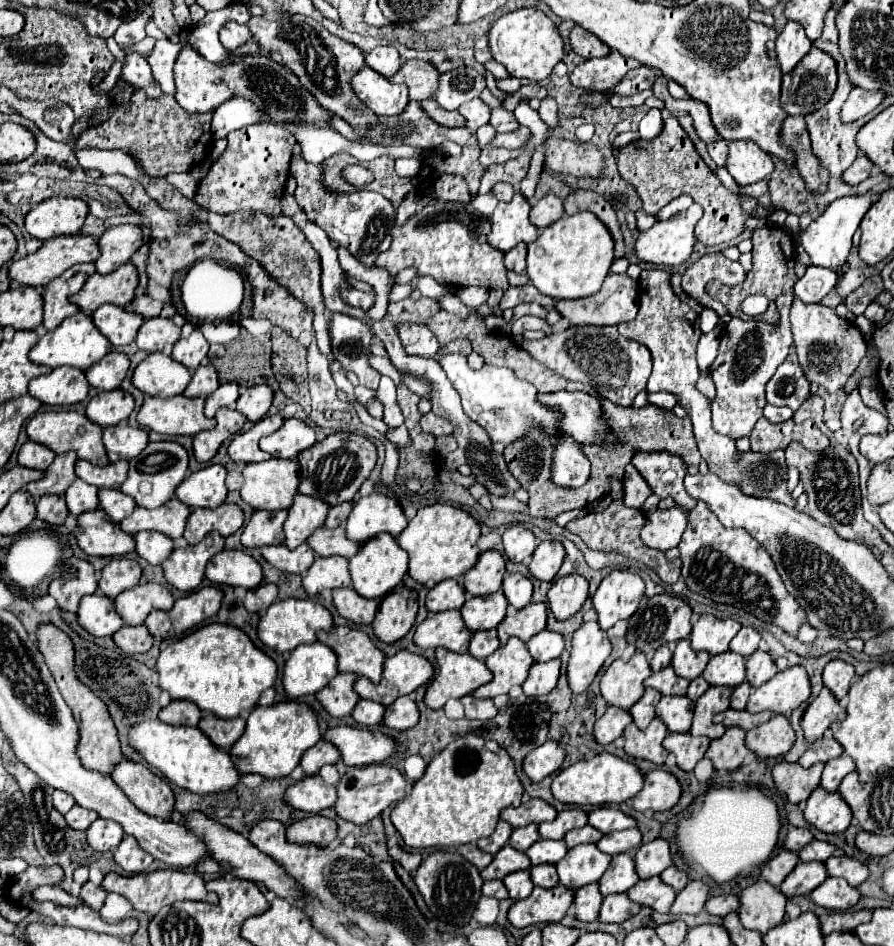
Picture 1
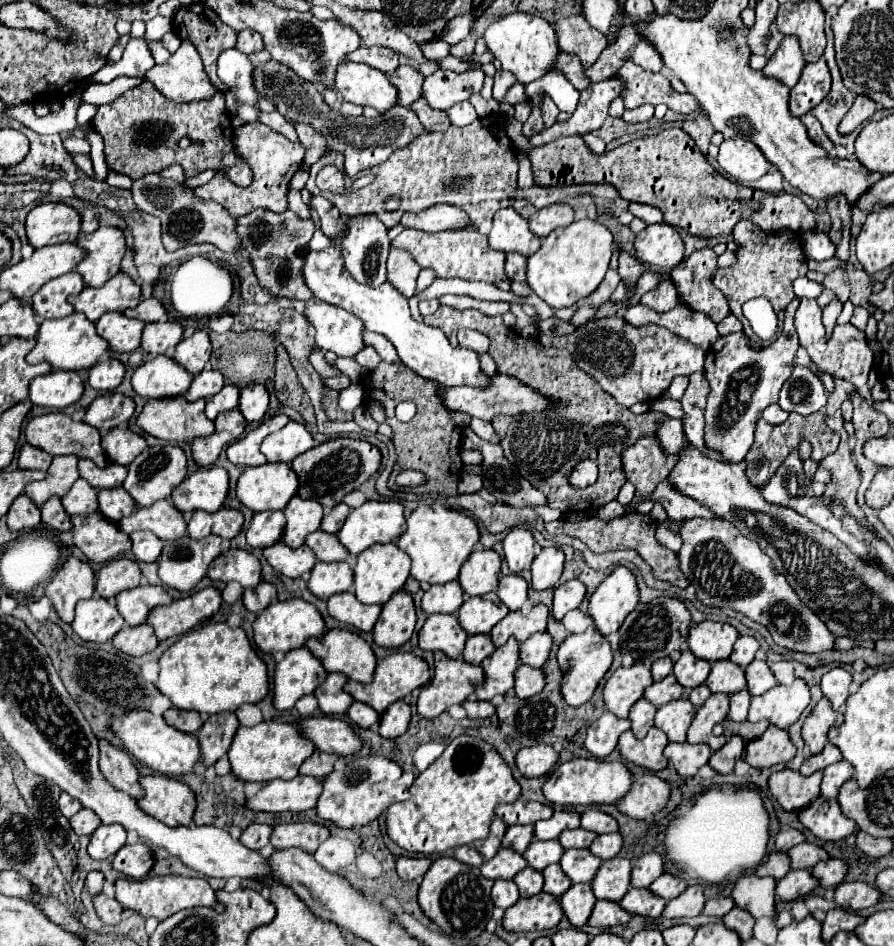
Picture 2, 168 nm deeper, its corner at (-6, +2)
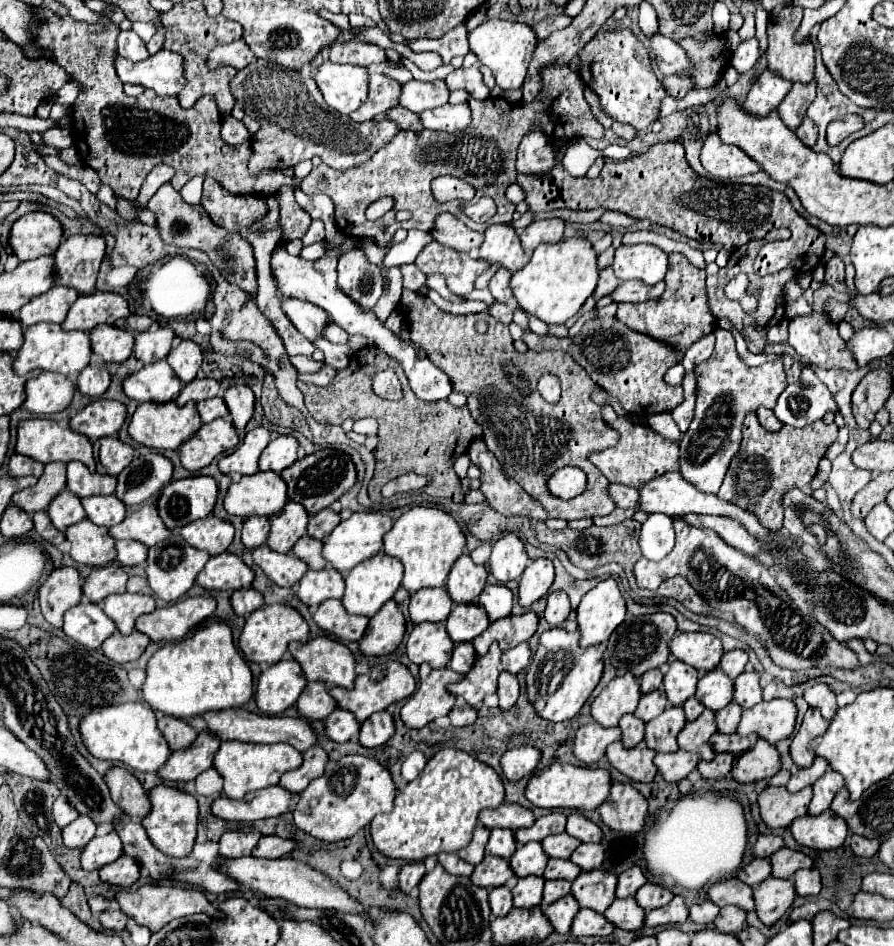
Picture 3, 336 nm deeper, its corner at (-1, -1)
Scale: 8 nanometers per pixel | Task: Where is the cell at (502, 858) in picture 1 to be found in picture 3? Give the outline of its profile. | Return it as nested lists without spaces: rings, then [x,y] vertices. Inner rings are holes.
[[[485,856],[481,864],[475,866],[473,874],[471,874],[471,882],[475,886],[481,888],[497,888],[509,882],[509,878],[513,878],[513,870],[511,866],[503,860],[503,858],[495,858],[495,856]]]

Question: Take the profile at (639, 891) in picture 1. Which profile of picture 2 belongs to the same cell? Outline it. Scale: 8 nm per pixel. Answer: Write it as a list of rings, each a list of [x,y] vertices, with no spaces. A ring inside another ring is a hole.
[[[632,887],[622,899],[620,899],[620,905],[634,913],[634,915],[644,915],[644,917],[660,917],[664,907],[666,907],[666,901],[662,897],[654,897],[650,893],[650,889],[636,889]]]

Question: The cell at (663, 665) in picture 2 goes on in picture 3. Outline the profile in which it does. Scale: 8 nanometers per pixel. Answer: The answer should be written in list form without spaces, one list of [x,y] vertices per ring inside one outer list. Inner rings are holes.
[[[649,670],[649,672],[645,672],[645,674],[641,676],[639,682],[641,682],[641,692],[647,694],[647,692],[653,692],[653,690],[661,688],[661,684],[663,684],[663,674],[661,674],[659,670]]]

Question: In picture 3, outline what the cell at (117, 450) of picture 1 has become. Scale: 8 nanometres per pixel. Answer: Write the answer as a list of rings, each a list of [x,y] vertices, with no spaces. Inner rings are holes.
[[[115,436],[99,438],[95,450],[97,450],[97,458],[99,458],[97,472],[109,474],[109,476],[117,476],[123,468],[127,468],[131,464],[133,452],[135,452],[129,444],[121,442]]]

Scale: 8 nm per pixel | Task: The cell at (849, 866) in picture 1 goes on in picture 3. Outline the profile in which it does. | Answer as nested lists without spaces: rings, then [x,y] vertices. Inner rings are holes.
[[[809,868],[809,870],[799,870],[793,876],[793,884],[795,884],[795,892],[799,896],[817,896],[821,890],[821,876],[817,868]]]

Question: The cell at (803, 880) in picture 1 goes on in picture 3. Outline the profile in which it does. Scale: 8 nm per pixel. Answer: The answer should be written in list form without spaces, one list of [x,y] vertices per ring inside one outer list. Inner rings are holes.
[[[771,876],[753,890],[753,900],[759,920],[767,926],[773,926],[795,900],[793,882]]]

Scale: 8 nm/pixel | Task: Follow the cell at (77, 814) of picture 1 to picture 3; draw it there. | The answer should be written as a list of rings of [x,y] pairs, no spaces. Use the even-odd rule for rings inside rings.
[[[89,816],[75,818],[67,828],[63,828],[63,844],[67,848],[83,848],[95,836],[95,822]]]

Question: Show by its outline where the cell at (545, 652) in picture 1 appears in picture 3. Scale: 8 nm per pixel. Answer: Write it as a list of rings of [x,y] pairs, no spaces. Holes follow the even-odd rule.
[[[523,642],[523,644],[503,652],[503,656],[501,656],[501,670],[517,674],[517,672],[521,672],[529,664],[529,658],[531,658],[529,644]]]

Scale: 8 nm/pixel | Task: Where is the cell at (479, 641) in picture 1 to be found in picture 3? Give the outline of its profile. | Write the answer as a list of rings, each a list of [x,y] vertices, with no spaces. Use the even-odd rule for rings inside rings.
[[[469,642],[457,644],[457,648],[453,650],[449,668],[459,672],[459,674],[467,674],[473,664],[475,664],[475,650],[473,650],[473,646]]]

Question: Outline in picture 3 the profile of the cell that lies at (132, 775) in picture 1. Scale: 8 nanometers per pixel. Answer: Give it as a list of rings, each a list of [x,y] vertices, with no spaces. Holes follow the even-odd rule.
[[[169,786],[153,788],[149,792],[149,800],[153,808],[149,816],[143,818],[143,828],[147,836],[151,836],[151,842],[167,856],[189,856],[197,836],[197,800],[191,794]]]

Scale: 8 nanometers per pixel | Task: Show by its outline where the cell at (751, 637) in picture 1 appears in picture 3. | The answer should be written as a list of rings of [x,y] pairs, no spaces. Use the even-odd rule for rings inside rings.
[[[729,650],[729,652],[725,652],[723,658],[721,658],[721,664],[719,664],[719,668],[727,676],[731,676],[733,680],[745,670],[745,666],[747,666],[747,654],[743,650]]]

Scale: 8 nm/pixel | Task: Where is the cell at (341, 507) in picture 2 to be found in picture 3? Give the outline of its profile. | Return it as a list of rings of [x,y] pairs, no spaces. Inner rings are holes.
[[[325,508],[323,512],[317,512],[315,516],[311,516],[307,534],[315,540],[325,540],[337,524],[339,524],[339,516],[331,508]]]

